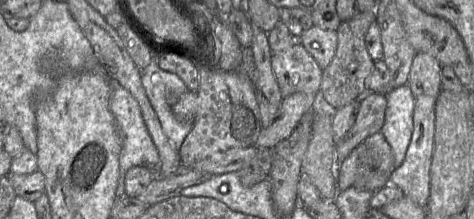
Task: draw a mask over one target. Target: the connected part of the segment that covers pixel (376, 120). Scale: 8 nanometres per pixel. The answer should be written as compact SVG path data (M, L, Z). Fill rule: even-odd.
M366 92L358 99L358 110L353 126L337 142L337 163L343 161L350 152L369 136L381 131L387 108L386 95Z

